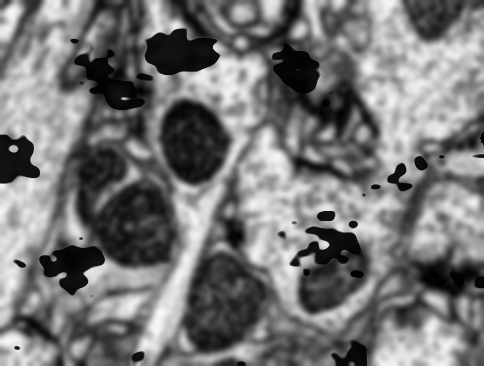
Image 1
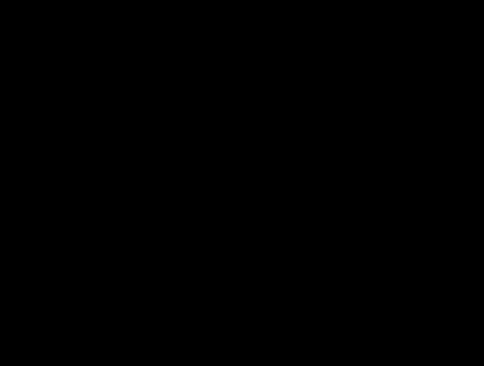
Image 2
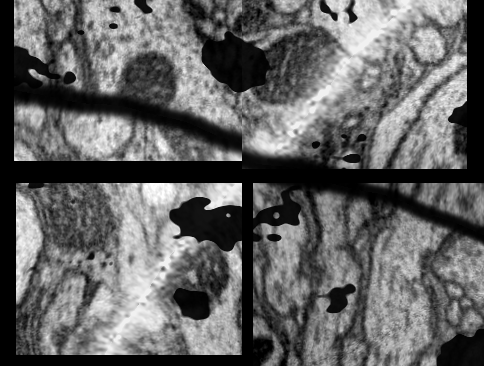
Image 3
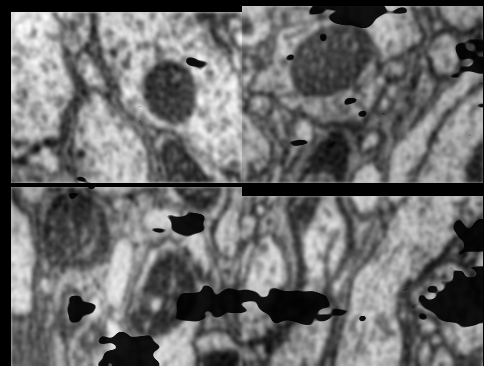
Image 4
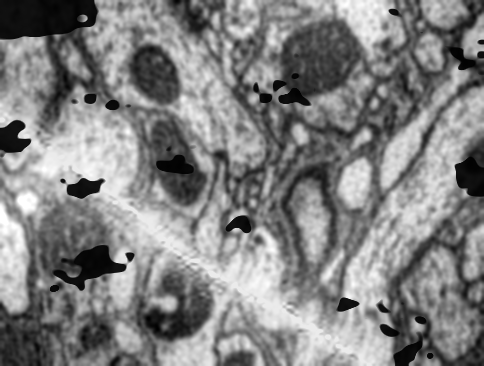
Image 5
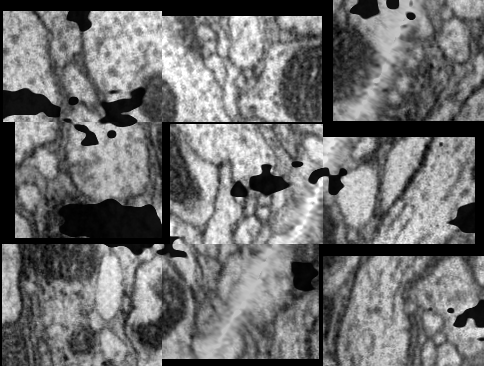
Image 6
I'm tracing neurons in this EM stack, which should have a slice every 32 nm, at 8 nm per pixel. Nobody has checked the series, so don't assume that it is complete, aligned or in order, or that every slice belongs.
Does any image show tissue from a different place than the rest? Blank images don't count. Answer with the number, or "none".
1

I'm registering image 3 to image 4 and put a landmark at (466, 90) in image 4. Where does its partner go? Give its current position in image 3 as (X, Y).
(455, 70)

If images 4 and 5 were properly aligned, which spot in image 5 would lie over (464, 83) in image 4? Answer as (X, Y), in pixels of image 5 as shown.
(454, 81)

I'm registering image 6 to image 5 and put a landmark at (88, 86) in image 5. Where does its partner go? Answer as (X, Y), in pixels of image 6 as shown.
(90, 107)

